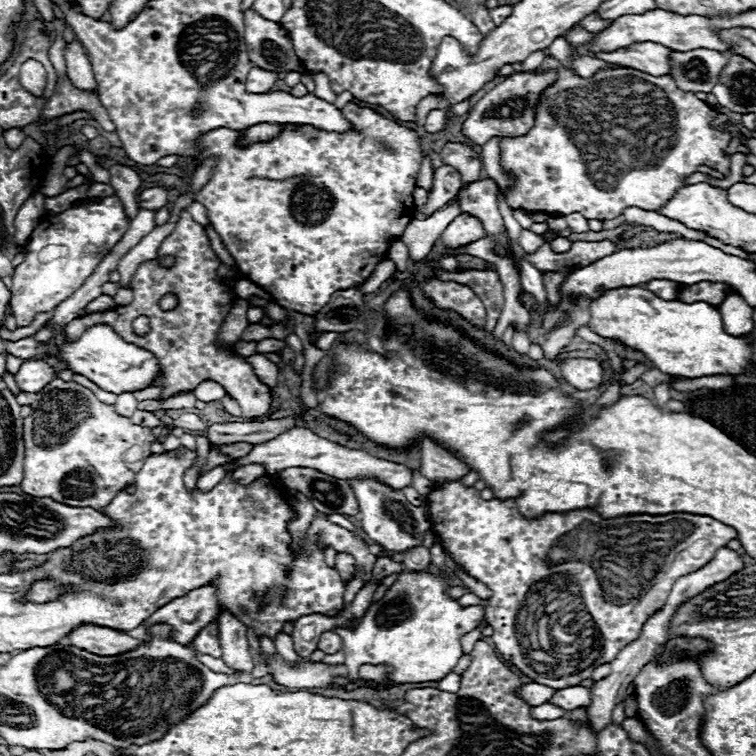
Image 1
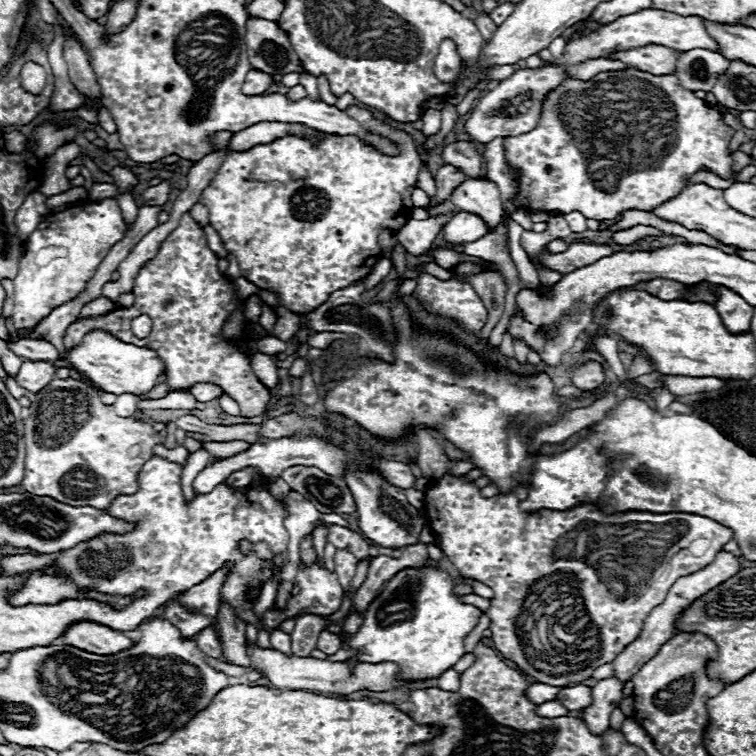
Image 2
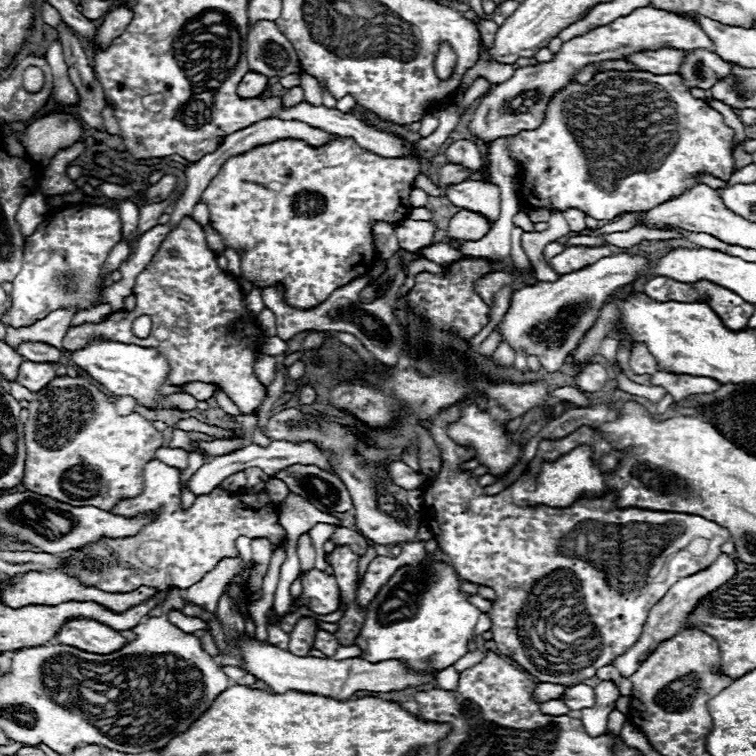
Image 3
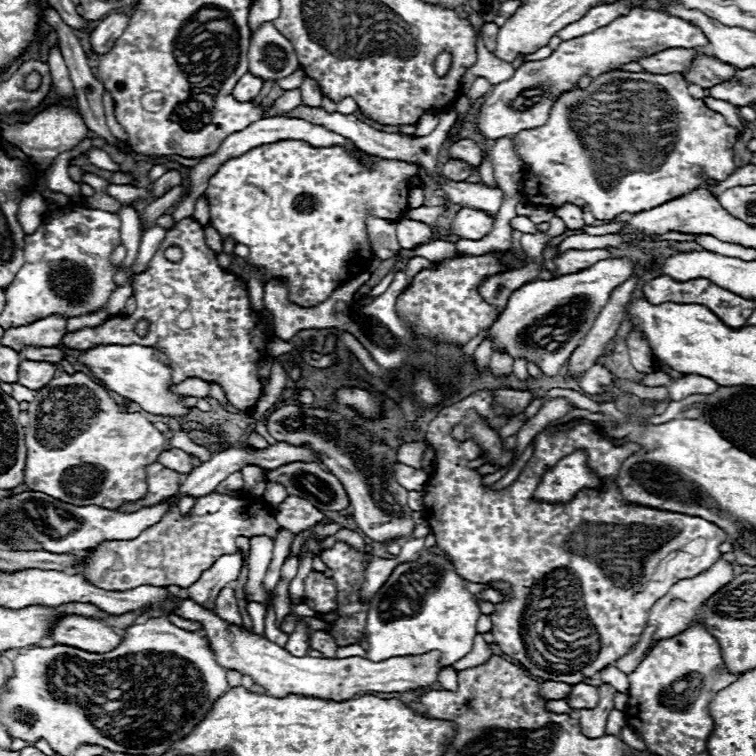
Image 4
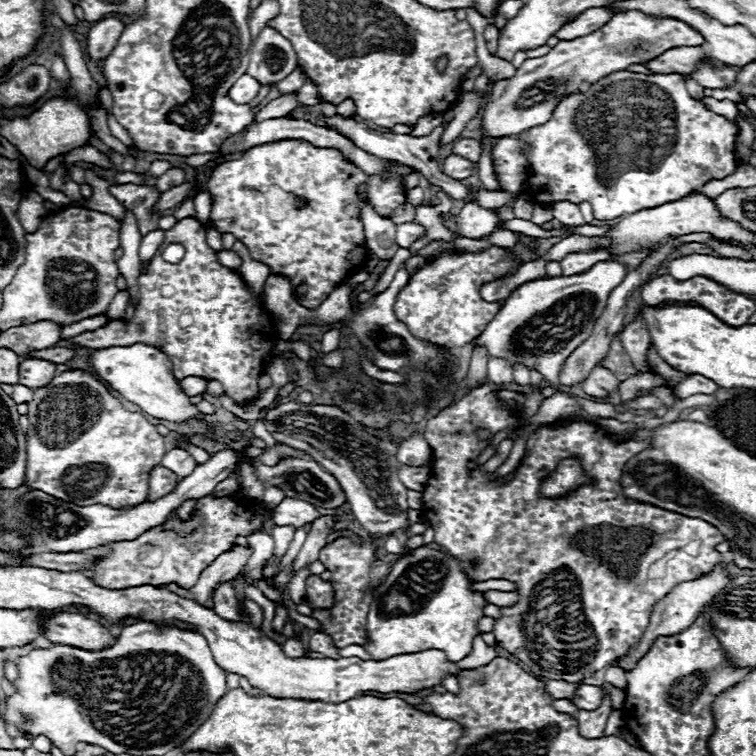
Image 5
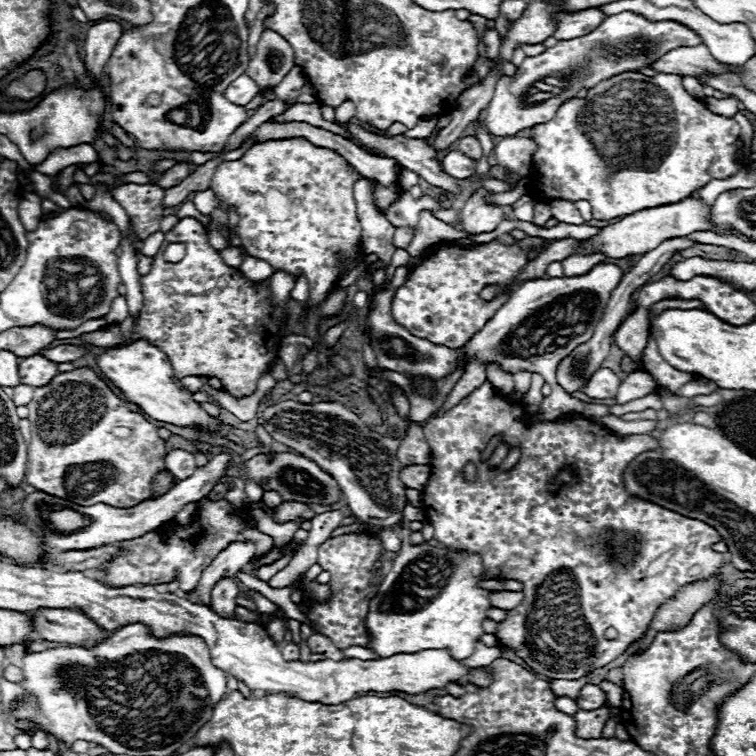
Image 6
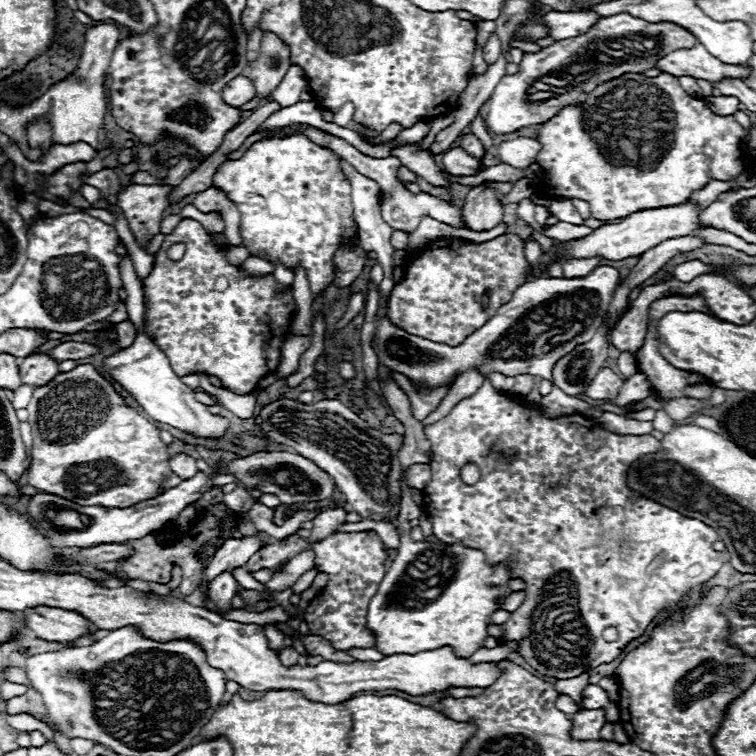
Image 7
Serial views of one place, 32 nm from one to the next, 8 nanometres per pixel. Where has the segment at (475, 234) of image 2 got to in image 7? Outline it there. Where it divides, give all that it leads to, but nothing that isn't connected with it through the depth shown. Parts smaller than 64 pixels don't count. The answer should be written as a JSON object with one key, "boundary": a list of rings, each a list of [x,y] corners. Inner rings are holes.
{"boundary":[[[482,184],[468,194],[466,204],[462,208],[462,216],[464,216],[466,228],[482,232],[498,226],[502,222],[504,210],[502,210],[502,204],[496,200],[494,190]]]}

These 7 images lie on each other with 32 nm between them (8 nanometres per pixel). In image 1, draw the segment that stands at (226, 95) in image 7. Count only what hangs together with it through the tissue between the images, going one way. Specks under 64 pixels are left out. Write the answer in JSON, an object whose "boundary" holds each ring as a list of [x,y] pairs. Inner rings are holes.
{"boundary":[[[252,66],[248,74],[248,90],[252,90],[252,94],[262,94],[264,90],[270,90],[276,82],[278,82],[278,72],[270,72],[258,66]]]}

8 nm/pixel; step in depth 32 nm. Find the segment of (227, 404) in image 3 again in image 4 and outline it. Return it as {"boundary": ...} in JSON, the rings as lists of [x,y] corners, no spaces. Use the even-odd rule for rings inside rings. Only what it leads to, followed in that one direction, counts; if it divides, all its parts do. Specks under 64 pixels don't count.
{"boundary":[[[215,382],[210,383],[210,396],[217,399],[227,411],[232,413],[238,412],[234,406],[229,404],[226,395],[219,384]]]}

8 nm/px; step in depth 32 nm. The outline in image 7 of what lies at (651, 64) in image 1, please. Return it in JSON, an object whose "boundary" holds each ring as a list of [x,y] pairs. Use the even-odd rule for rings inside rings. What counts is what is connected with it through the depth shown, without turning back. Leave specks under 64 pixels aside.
{"boundary":[[[696,44],[694,48],[688,48],[688,50],[674,50],[666,54],[664,58],[660,58],[660,62],[656,62],[656,68],[666,74],[692,76],[708,82],[720,80],[724,76],[744,80],[750,74],[746,66],[732,66],[732,64],[720,62],[702,44]]]}

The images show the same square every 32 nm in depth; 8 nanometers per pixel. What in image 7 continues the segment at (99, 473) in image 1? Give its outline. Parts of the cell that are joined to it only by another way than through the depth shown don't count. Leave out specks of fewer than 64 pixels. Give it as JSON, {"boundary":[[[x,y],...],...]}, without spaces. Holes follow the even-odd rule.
{"boundary":[[[90,364],[76,366],[70,372],[60,372],[50,384],[34,388],[28,412],[34,442],[30,446],[30,466],[26,476],[28,484],[38,490],[68,498],[80,506],[134,506],[144,498],[160,494],[160,486],[168,490],[176,486],[176,482],[182,482],[168,468],[168,450],[158,436],[158,428],[144,414],[128,408],[112,384]]]}

